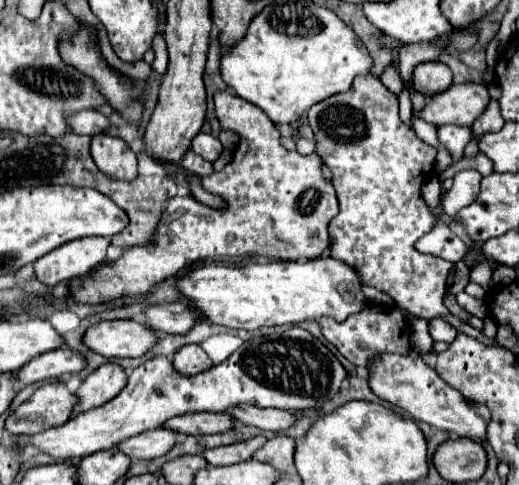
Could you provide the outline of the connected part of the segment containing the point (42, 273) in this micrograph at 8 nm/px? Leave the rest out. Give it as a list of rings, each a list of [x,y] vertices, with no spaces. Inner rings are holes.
[[[77,239],[73,243],[65,243],[65,247],[57,247],[57,251],[51,251],[45,259],[37,259],[37,263],[33,263],[35,275],[49,287],[61,281],[71,281],[99,265],[105,259],[107,247],[109,239]]]

